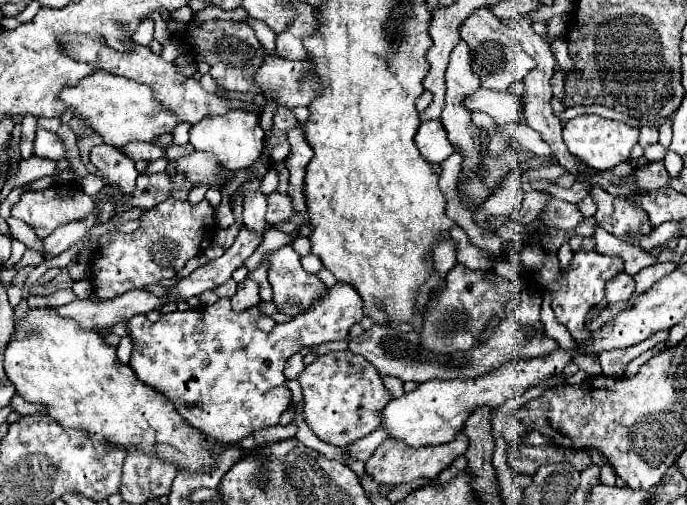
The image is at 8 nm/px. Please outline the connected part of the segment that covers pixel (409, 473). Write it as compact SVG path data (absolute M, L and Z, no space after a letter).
M463 432L457 434L457 438L449 444L441 444L441 446L427 446L427 448L405 448L403 444L395 442L395 440L385 440L375 454L365 462L365 472L377 482L377 484L389 484L389 486L401 486L401 484L411 484L419 478L425 480L435 480L439 476L439 472L443 468L447 468L453 458L457 458L459 454L465 454L467 450L467 436Z

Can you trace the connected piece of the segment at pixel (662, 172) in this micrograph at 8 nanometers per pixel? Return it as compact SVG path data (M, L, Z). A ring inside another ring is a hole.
M649 162L645 166L641 166L639 170L635 170L635 186L637 190L661 190L661 188L669 188L669 180L671 176L667 174L663 162Z

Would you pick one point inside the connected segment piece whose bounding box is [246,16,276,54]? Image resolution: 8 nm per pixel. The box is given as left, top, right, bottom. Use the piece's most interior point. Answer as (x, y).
(265, 35)

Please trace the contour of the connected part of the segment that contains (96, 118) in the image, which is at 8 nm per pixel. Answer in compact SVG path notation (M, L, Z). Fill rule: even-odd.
M105 70L93 72L91 76L81 80L77 86L63 88L59 98L67 106L71 106L77 116L89 120L89 124L105 140L105 144L111 144L111 146L125 146L135 140L155 142L157 138L171 134L179 124L177 114L161 106L161 102L157 102L155 92L149 86L133 82L129 78L109 74Z

